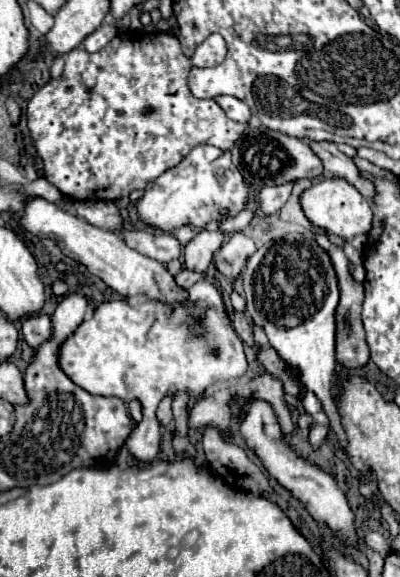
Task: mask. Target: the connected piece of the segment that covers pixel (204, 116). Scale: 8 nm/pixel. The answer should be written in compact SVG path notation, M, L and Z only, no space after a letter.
M133 30L119 32L103 50L89 54L79 46L77 50L71 50L69 54L65 54L63 60L65 60L63 76L59 80L51 80L49 84L45 84L31 98L29 108L27 108L27 124L29 124L31 136L35 140L35 150L41 156L45 178L61 194L65 194L71 200L119 200L123 196L129 196L133 190L145 188L149 182L159 178L165 170L177 166L191 152L191 148L195 148L197 144L211 144L221 150L231 150L233 142L245 132L247 124L229 120L215 100L201 100L201 98L195 98L193 94L189 94L187 74L191 70L191 60L181 52L181 44L179 44L177 36L173 36L169 32L133 32Z

